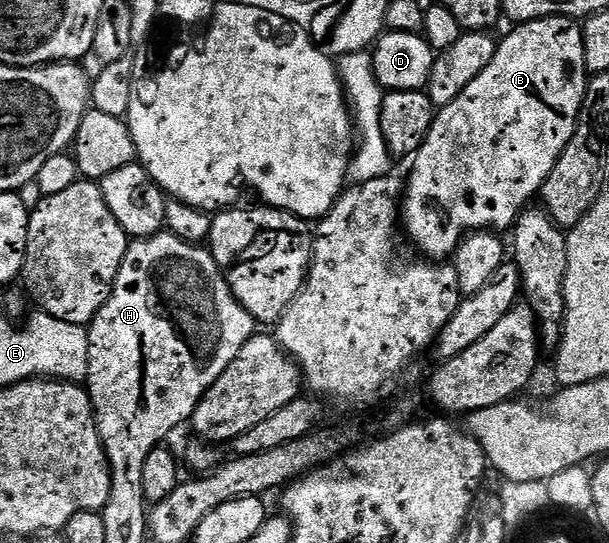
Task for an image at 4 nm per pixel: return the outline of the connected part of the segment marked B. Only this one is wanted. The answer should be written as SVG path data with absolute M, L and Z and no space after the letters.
M542 17L539 21L523 21L515 24L513 28L514 30L506 38L501 38L498 41L498 50L492 59L492 63L488 63L488 67L484 67L484 71L480 71L480 75L476 75L476 79L472 79L472 83L468 83L468 87L464 87L460 96L452 99L452 103L441 106L437 110L424 143L412 158L414 166L410 169L410 181L408 177L404 185L404 196L400 202L400 221L404 226L405 236L407 233L414 240L414 245L422 252L419 254L423 258L453 258L458 246L471 233L503 231L502 229L513 230L523 209L533 202L530 201L533 197L535 200L541 194L542 184L548 179L548 175L552 175L552 167L556 167L564 147L568 147L568 139L572 139L572 135L578 126L578 116L582 110L582 100L586 94L586 82L588 80L588 72L585 67L584 39L582 38L583 26L577 20L569 17Z

